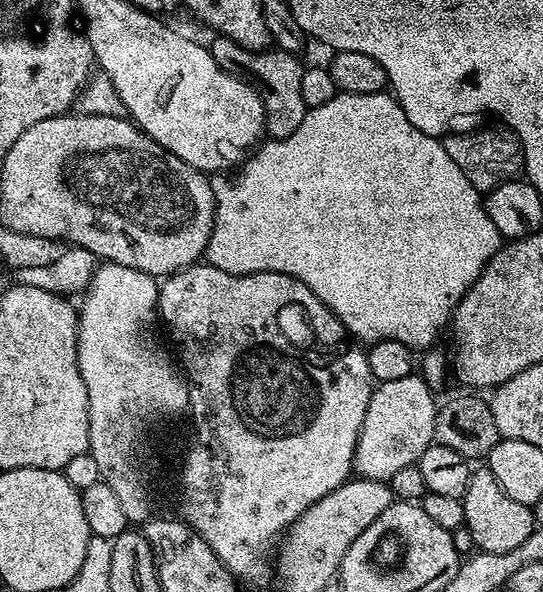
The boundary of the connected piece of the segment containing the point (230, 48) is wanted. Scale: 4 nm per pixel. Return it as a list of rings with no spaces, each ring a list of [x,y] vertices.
[[[216,36],[213,39],[213,42],[210,42],[210,49],[218,65],[230,74],[243,76],[245,79],[251,80],[258,87],[260,99],[264,105],[264,129],[267,137],[272,140],[288,138],[290,132],[297,130],[298,124],[302,124],[302,120],[309,112],[308,105],[302,100],[302,76],[306,69],[305,63],[300,63],[299,61],[301,59],[297,55],[286,52],[285,50],[277,50],[275,48],[247,50],[229,38]]]

